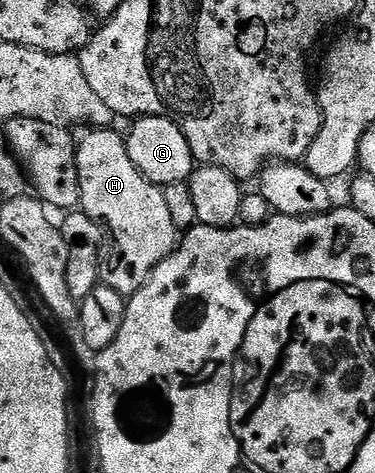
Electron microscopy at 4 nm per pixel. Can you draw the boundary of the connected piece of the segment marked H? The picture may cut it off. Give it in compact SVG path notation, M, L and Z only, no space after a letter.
M91 128L83 132L86 134L83 135L82 141L80 137L77 142L78 186L82 196L80 209L104 230L105 241L100 249L100 261L104 266L100 273L101 280L129 299L136 291L140 291L140 287L149 283L158 264L174 252L180 240L180 231L172 223L168 203L164 203L163 190L150 182L138 170L136 163L132 163L128 155L125 136L121 132L119 134L114 132L113 128Z

